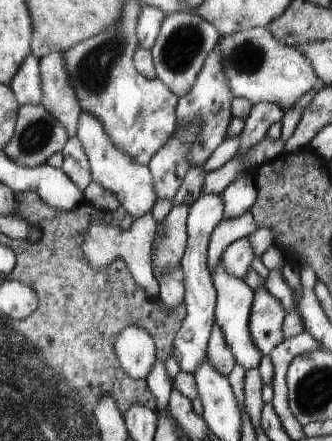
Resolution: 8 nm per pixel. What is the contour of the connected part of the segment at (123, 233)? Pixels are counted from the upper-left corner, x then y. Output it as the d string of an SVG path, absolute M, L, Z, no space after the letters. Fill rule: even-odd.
M151 211L133 218L133 223L128 230L115 227L106 221L90 222L90 226L83 234L81 249L88 265L96 272L106 270L116 259L122 259L127 264L134 280L146 291L150 298L159 296L158 281L153 275L151 266L151 246L156 234L157 222L154 220Z

